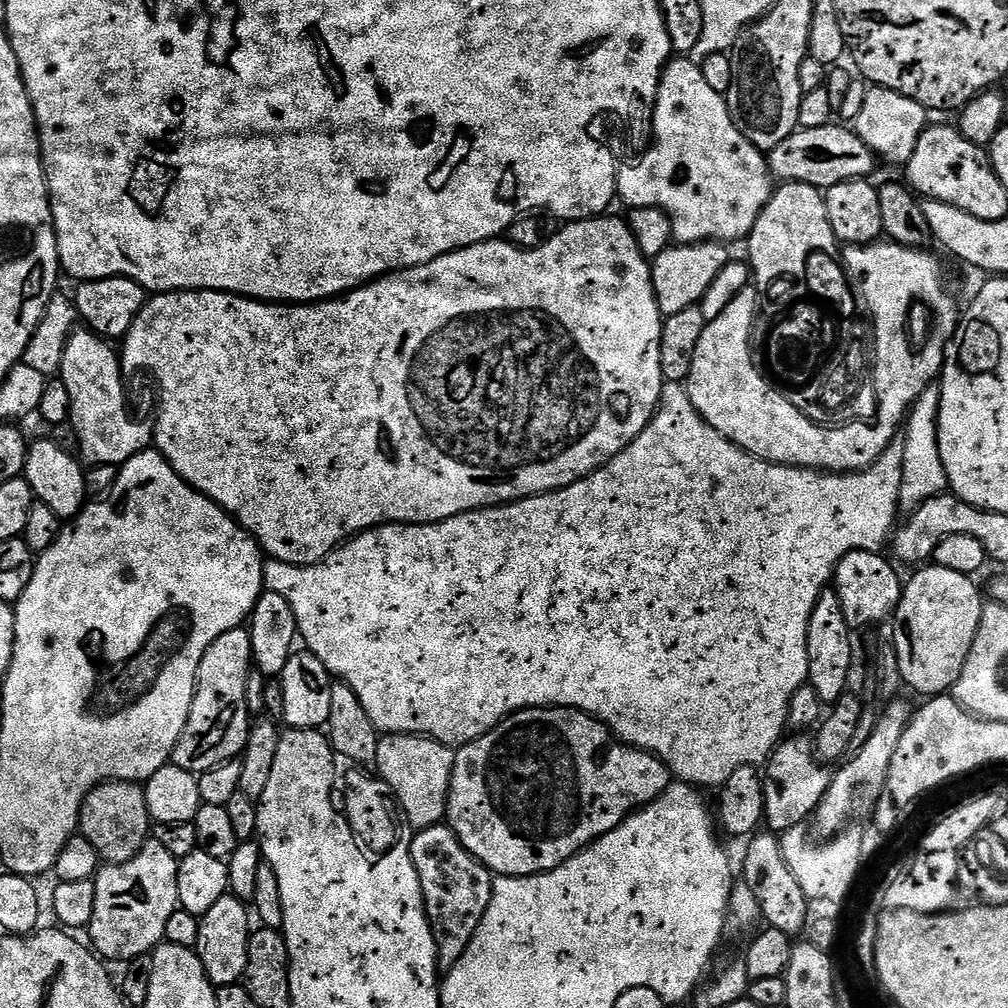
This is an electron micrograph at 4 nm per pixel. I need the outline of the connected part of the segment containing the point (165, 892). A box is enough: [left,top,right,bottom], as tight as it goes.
[86,839,180,962]

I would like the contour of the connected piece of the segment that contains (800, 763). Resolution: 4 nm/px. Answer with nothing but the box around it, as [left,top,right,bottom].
[763,734,833,834]

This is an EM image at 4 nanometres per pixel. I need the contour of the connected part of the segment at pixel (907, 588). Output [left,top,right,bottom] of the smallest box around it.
[891,566,986,698]

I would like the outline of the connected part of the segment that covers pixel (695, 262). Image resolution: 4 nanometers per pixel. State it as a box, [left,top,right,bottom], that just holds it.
[651,240,730,317]

